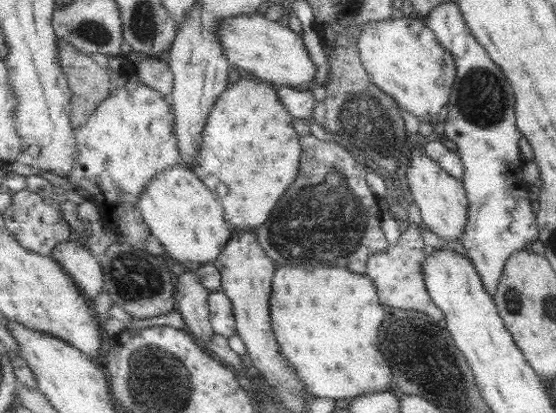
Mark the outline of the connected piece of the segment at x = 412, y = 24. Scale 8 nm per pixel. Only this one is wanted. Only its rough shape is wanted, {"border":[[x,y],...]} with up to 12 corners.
{"border":[[421,16],[360,37],[373,82],[431,123],[448,107],[455,56]]}

